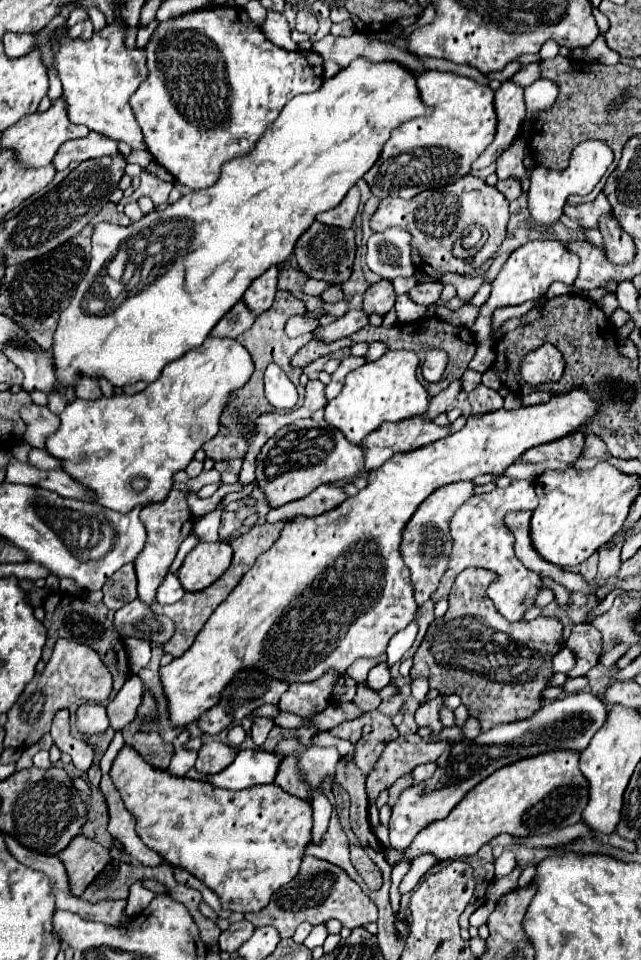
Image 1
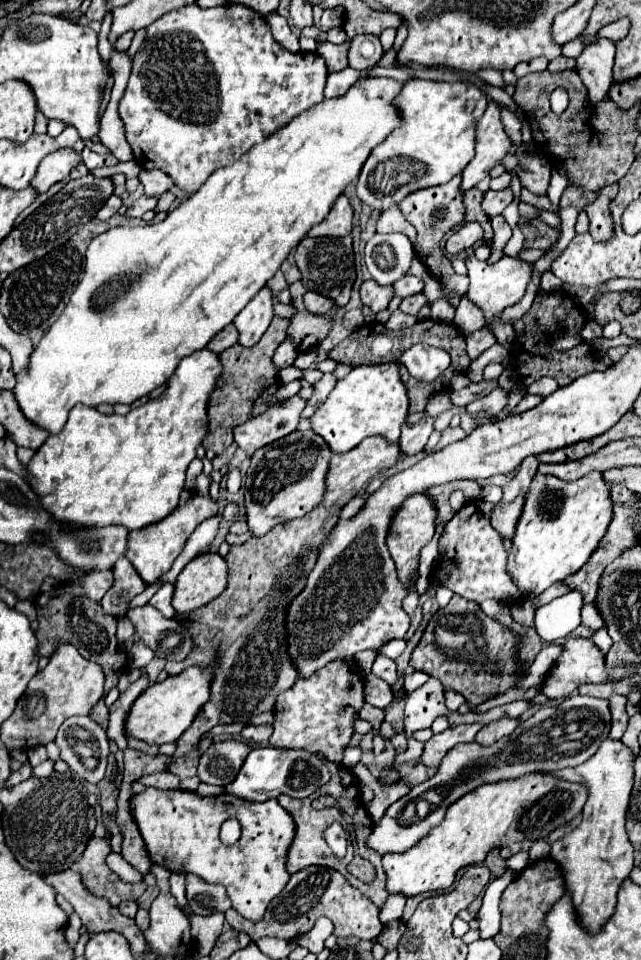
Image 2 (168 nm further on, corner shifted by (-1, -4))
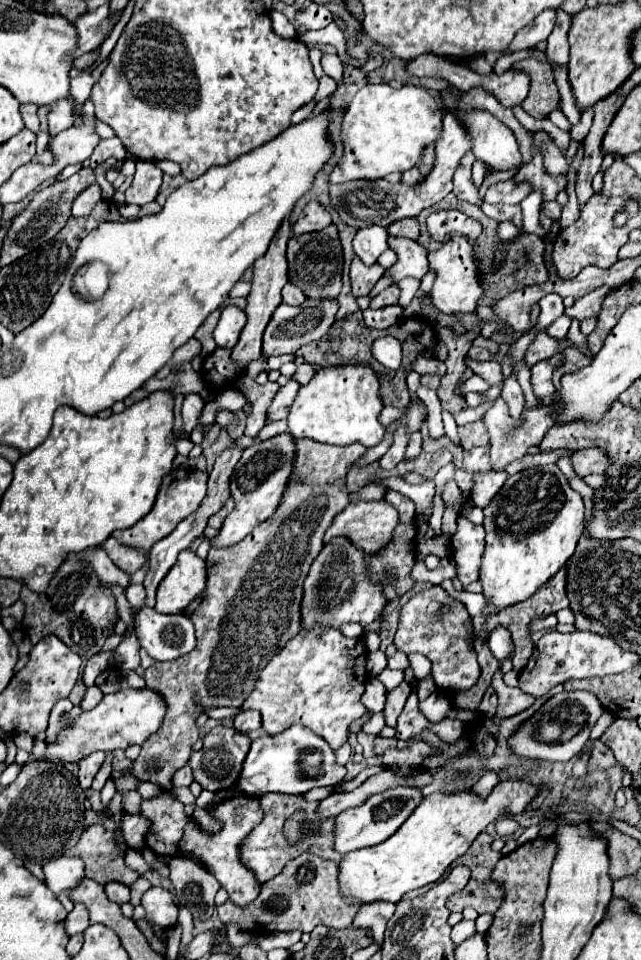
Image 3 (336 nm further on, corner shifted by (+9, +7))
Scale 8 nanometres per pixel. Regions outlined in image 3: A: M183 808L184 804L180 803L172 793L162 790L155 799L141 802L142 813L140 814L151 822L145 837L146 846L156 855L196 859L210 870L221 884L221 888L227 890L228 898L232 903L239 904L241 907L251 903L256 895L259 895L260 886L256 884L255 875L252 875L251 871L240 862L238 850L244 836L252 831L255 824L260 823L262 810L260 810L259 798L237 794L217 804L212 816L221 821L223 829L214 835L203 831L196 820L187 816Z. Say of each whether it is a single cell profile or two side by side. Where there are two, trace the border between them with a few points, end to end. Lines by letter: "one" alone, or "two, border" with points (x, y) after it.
A: one

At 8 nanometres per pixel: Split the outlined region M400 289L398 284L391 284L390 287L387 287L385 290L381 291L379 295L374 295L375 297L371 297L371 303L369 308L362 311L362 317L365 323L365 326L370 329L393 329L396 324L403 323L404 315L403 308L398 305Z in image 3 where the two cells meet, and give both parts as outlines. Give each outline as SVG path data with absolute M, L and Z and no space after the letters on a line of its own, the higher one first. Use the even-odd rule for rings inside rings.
M391 284L385 290L381 291L379 295L371 297L370 309L380 309L389 305L398 304L400 289L398 284Z
M389 305L380 309L367 308L362 311L365 326L370 329L393 329L396 324L403 323L403 308L400 305Z

